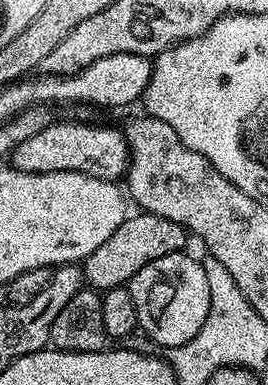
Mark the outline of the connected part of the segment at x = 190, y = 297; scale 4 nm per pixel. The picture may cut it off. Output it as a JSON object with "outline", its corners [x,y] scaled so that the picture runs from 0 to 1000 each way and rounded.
{"outline":[[[731,670],[716,683],[653,683],[653,735],[549,735],[549,766],[489,766],[496,792],[511,792],[515,857],[537,860],[586,899],[634,906],[690,896],[690,886],[720,886],[735,875],[735,855],[765,844],[765,823],[780,813],[780,740],[791,727]]]}

